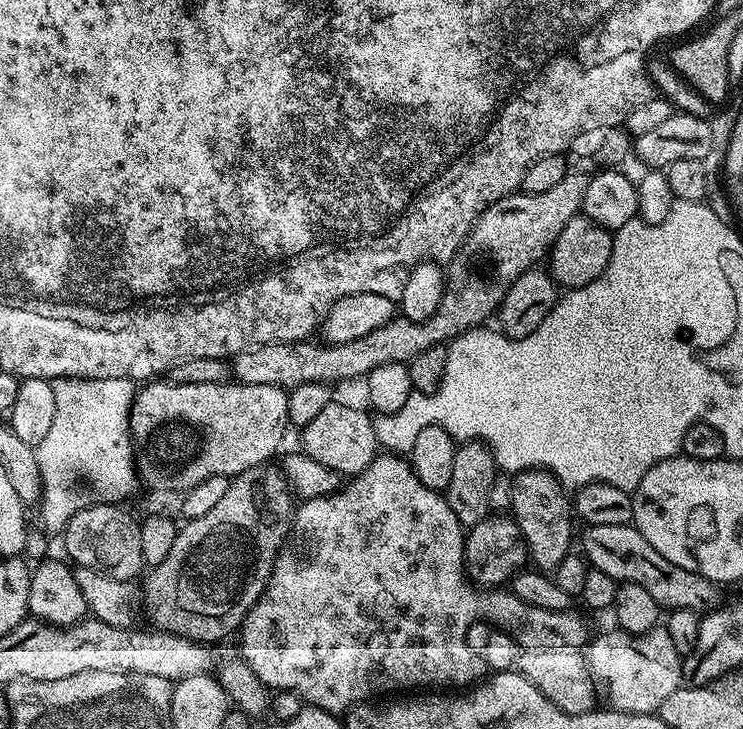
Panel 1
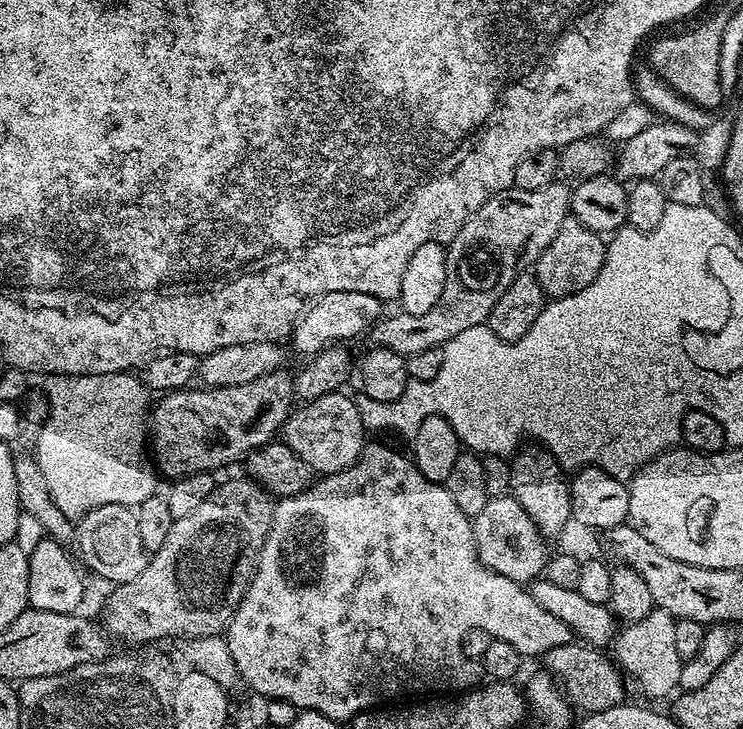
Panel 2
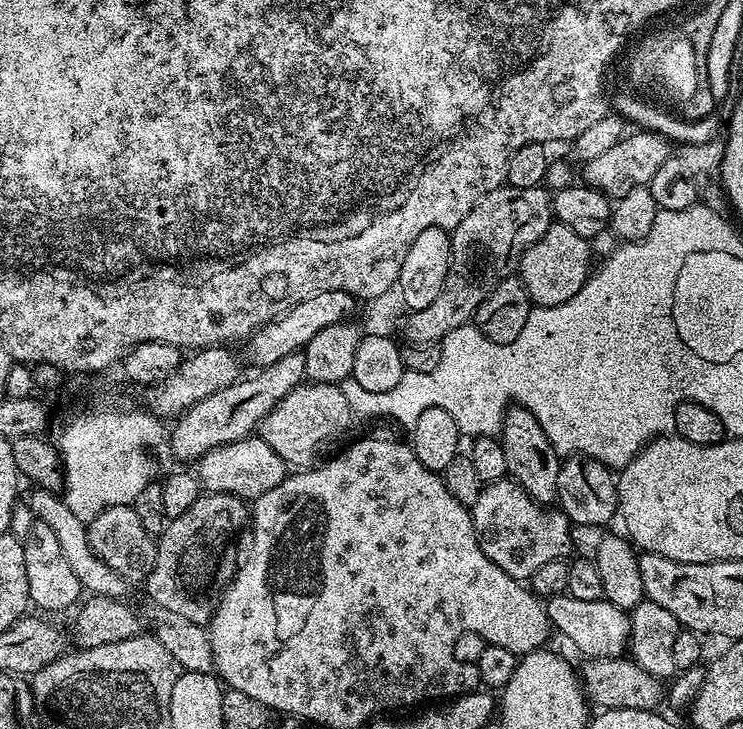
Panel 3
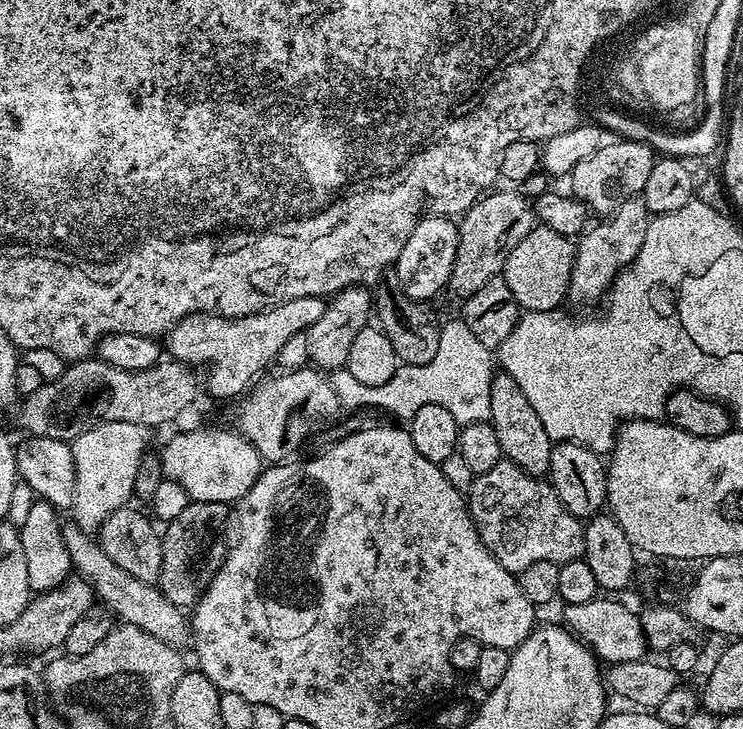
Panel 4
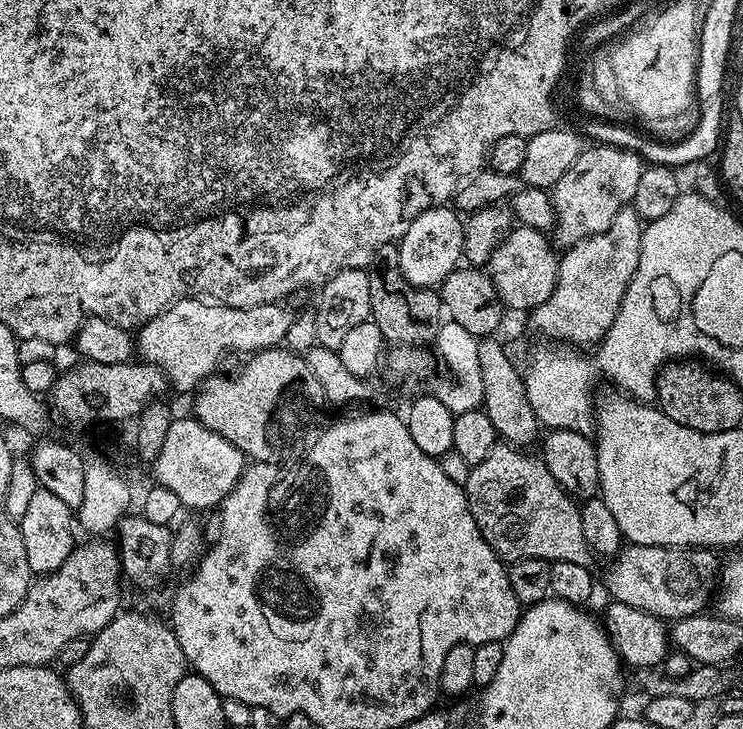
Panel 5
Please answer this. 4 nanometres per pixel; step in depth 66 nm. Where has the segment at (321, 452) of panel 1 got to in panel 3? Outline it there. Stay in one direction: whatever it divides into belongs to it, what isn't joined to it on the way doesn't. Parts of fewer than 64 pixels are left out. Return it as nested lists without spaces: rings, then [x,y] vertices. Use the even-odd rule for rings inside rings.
[[[305,382],[290,390],[290,394],[286,394],[286,398],[278,402],[270,414],[266,414],[258,434],[284,459],[285,465],[308,466],[317,459],[316,451],[327,440],[342,435],[351,426],[352,420],[354,413],[350,402],[346,402],[343,387]]]

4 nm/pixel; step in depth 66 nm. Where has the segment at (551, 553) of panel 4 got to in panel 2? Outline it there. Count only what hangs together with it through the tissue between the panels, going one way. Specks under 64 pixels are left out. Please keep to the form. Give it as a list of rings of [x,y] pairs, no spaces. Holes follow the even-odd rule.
[[[493,495],[472,520],[472,533],[478,558],[490,570],[522,585],[527,585],[543,573],[550,555],[549,541],[512,495]]]

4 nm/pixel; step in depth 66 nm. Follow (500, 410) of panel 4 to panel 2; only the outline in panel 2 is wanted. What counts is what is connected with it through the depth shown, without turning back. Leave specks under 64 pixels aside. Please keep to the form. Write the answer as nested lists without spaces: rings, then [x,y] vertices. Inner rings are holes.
[[[536,442],[529,443],[529,445],[529,448],[521,447],[511,457],[508,466],[510,470],[510,482],[508,483],[510,495],[519,502],[522,510],[526,510],[526,514],[530,514],[534,526],[538,526],[540,533],[546,538],[553,538],[552,536],[558,535],[572,520],[572,490],[570,480],[566,475],[566,469],[556,461],[554,454],[550,454],[547,448]]]

